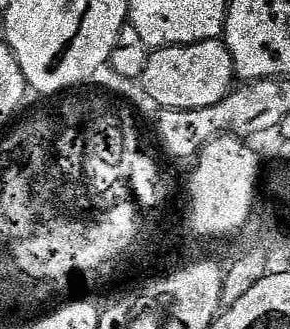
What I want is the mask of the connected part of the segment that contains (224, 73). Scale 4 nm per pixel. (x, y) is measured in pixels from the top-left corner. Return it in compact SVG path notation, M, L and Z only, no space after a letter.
M216 38L190 46L164 46L148 55L139 81L162 110L210 108L234 89L233 57L224 41Z

